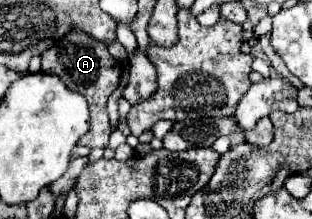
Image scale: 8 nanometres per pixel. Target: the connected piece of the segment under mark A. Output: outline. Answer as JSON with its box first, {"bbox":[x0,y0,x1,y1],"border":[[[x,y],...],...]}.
{"bbox":[42,30,122,148],"border":[[[72,30],[68,36],[64,36],[58,44],[48,48],[42,54],[42,70],[46,74],[56,74],[70,90],[80,92],[88,100],[90,108],[90,130],[80,138],[80,146],[86,148],[106,148],[110,138],[110,122],[106,112],[106,102],[112,96],[112,92],[118,88],[122,78],[122,64],[112,58],[108,52],[108,46],[102,42],[96,42],[88,34],[80,30]]]}

